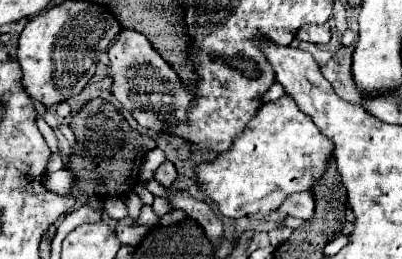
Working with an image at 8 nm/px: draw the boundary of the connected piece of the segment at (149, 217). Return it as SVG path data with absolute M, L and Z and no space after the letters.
M143 205L139 221L135 221L135 225L145 225L145 227L159 225L159 217L155 215L155 211L151 211L151 205Z

